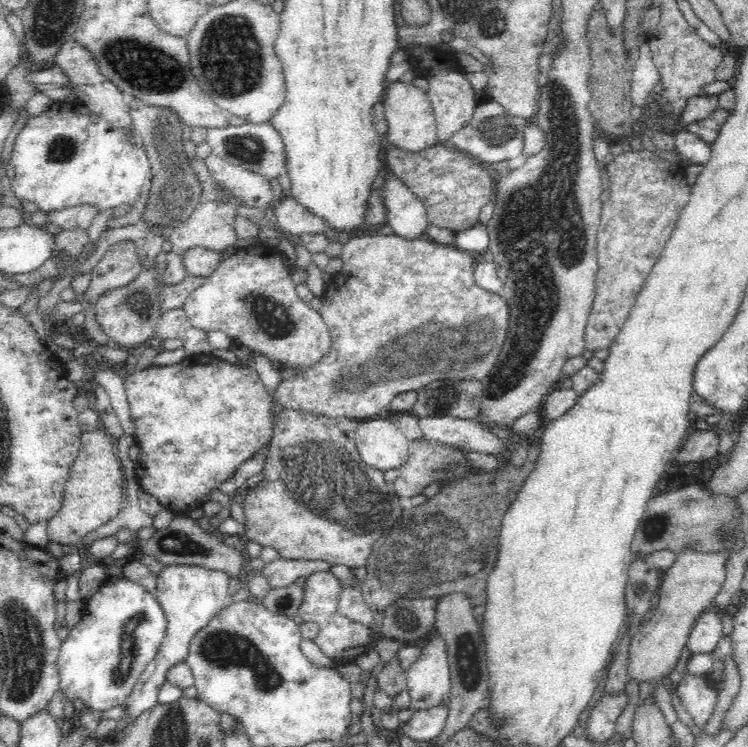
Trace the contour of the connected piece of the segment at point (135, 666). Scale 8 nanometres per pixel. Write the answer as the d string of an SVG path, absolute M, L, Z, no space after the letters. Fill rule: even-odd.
M125 577L115 583L106 579L97 592L83 602L82 619L62 642L58 662L59 690L70 703L80 699L88 709L95 712L124 705L142 672L158 654L166 630L166 615L154 591L146 590Z

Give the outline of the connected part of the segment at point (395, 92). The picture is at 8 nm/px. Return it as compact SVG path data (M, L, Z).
M396 81L385 87L383 99L385 117L388 123L386 140L391 147L397 147L410 153L430 148L439 143L437 138L437 122L428 93L422 91L411 82Z

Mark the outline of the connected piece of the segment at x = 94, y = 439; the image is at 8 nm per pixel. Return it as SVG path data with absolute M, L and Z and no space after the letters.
M101 427L93 432L84 432L81 439L78 456L70 467L69 477L66 479L61 509L47 524L48 540L70 546L78 544L80 538L110 522L124 506L122 498L124 472L120 470L116 440Z

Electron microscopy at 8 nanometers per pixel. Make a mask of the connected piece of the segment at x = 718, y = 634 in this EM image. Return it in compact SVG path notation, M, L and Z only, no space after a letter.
M709 610L696 618L697 622L690 632L687 644L691 653L712 654L716 650L720 638L723 638L722 618L720 613Z

